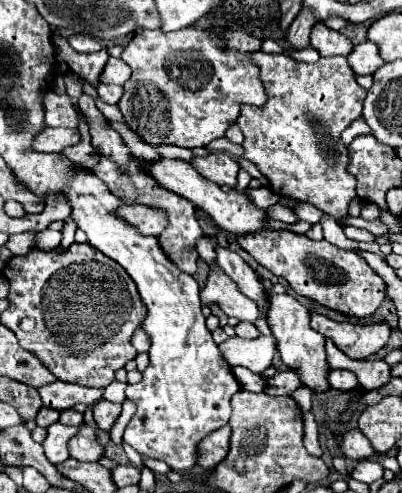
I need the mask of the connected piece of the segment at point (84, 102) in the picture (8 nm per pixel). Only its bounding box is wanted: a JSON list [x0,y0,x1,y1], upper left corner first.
[78,93,128,167]

